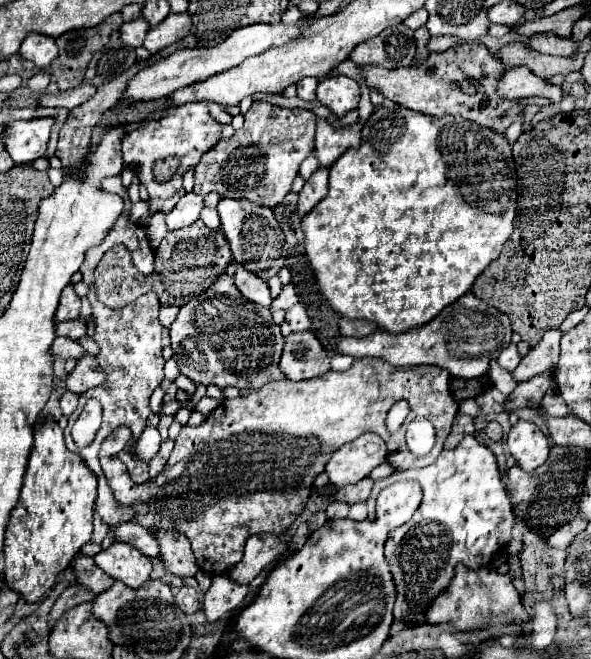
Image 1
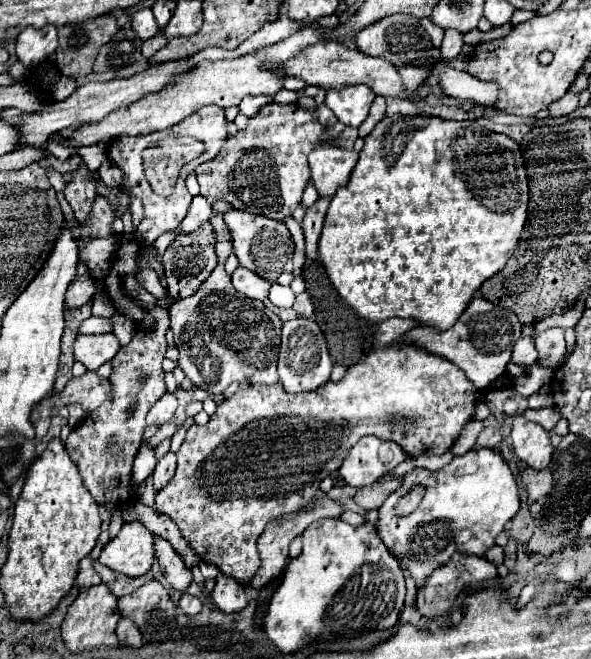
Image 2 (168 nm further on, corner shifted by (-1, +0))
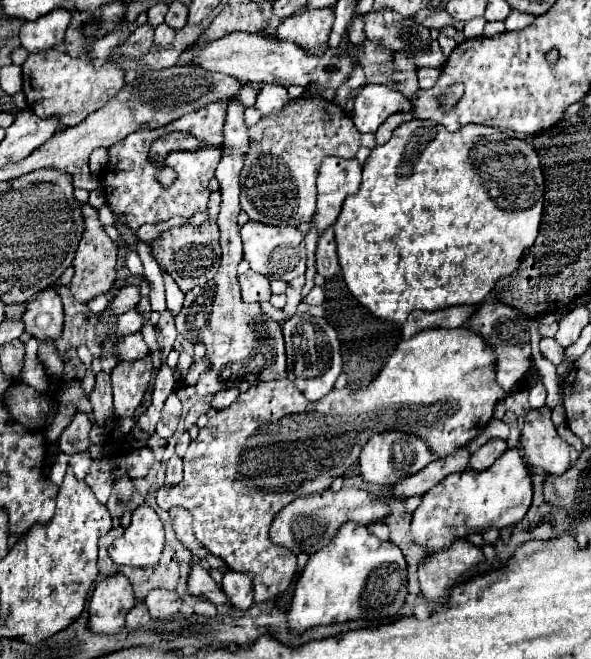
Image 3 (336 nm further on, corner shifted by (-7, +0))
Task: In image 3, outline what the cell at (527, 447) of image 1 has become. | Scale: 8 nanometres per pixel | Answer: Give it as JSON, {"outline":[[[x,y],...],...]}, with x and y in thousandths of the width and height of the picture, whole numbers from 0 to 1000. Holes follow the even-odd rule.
{"outline":[[[927,618],[893,624],[880,675],[893,706],[914,709],[931,721],[951,721],[964,709],[964,675],[941,657]]]}

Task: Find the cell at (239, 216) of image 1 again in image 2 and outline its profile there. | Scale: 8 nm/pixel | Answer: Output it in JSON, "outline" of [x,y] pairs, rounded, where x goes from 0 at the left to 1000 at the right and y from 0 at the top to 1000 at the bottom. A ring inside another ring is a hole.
{"outline":[[[389,317],[379,323],[379,338],[389,347],[393,369],[396,369],[396,387],[403,390],[409,405],[430,411],[433,417],[453,426],[467,426],[477,411],[494,411],[497,369],[477,335],[464,335],[443,326],[426,326],[420,320]]]}

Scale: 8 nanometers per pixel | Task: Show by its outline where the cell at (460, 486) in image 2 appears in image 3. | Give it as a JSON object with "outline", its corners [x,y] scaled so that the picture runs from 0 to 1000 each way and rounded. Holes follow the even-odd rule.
{"outline":[[[860,681],[819,718],[765,718],[745,736],[731,739],[717,754],[697,788],[701,821],[724,836],[748,833],[772,818],[795,809],[812,809],[826,800],[860,800],[883,791],[900,760],[900,727],[876,681]]]}

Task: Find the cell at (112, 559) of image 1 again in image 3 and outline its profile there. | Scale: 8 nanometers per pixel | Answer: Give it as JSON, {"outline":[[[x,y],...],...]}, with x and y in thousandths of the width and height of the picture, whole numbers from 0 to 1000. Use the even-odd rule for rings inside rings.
{"outline":[[[234,766],[223,778],[220,800],[210,806],[206,815],[200,815],[190,824],[190,830],[183,836],[186,836],[190,851],[203,860],[257,860],[271,851],[274,830],[277,830],[277,797],[274,797],[267,778],[250,766]]]}

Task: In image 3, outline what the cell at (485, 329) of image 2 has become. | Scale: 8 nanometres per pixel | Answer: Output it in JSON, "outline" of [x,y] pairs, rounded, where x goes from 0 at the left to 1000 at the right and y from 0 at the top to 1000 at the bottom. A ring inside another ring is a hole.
{"outline":[[[819,460],[812,469],[795,481],[792,496],[812,505],[829,524],[836,524],[836,536],[843,539],[843,560],[839,578],[849,584],[856,596],[870,590],[870,584],[897,563],[897,505],[893,505],[893,484],[883,472],[849,463],[849,460]]]}

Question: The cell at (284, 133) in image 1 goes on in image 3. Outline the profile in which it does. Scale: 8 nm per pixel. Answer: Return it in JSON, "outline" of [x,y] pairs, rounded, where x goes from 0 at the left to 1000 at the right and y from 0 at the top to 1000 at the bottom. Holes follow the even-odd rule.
{"outline":[[[508,147],[501,153],[487,153],[477,162],[477,168],[450,175],[433,190],[426,190],[420,196],[420,205],[426,208],[426,220],[413,244],[413,263],[406,266],[406,284],[409,284],[406,311],[423,329],[423,335],[450,341],[508,341],[514,335],[525,335],[528,326],[535,323],[535,269],[545,241],[558,235],[579,241],[599,241],[602,229],[609,226],[609,217],[613,223],[623,226],[636,223],[633,205],[613,205],[609,214],[609,202],[602,202],[592,171],[585,171],[565,153],[545,147]]]}

